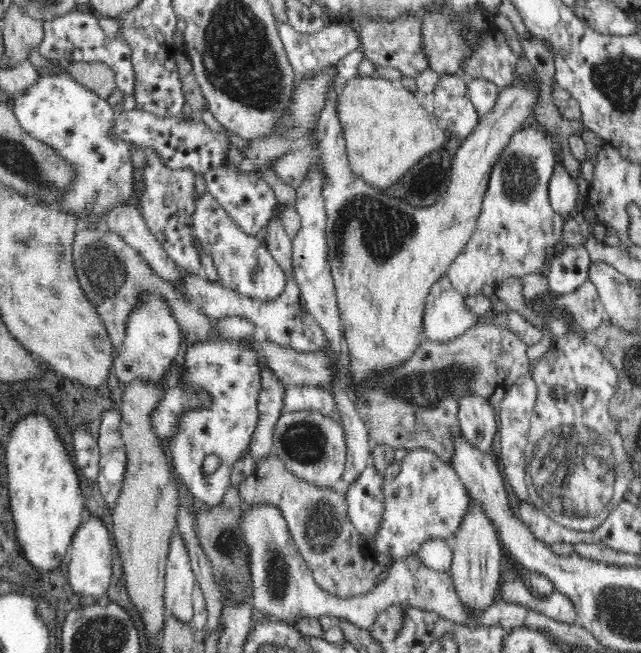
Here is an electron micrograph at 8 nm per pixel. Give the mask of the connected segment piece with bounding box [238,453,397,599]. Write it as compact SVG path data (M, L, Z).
M273 453L259 460L254 471L239 483L238 489L245 507L270 504L281 511L310 574L328 594L346 599L370 592L379 575L389 571L397 559L382 556L356 531L348 517L344 495L337 494L332 487L311 485L296 478Z

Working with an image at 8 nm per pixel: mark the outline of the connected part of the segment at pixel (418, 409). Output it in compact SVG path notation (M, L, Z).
M485 319L482 326L470 327L462 336L454 340L438 343L422 340L416 347L415 353L394 371L388 371L383 375L371 380L371 383L364 387L367 392L367 403L356 395L356 391L349 390L353 394L353 403L357 413L365 422L368 429L369 440L372 445L387 443L395 449L404 447L407 451L416 448L425 448L435 451L440 460L450 462L454 456L455 436L460 434L459 426L459 398L462 395L480 395L480 398L490 402L490 406L496 406L502 402L506 391L529 370L529 363L526 361L527 345L511 330L504 330L504 327L492 326L492 322Z

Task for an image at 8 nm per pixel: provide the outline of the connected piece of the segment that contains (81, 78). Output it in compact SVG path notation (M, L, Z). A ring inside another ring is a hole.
M70 63L65 66L71 78L105 100L117 91L112 69L104 63Z

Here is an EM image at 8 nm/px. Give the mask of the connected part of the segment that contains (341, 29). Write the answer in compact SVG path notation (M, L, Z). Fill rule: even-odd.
M328 21L325 28L314 35L306 37L298 33L289 23L277 22L280 32L280 40L284 44L284 49L288 56L290 64L295 70L295 74L302 80L310 80L312 76L320 74L319 72L326 65L336 65L337 62L360 48L361 36L350 24L334 23Z

